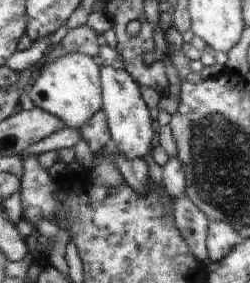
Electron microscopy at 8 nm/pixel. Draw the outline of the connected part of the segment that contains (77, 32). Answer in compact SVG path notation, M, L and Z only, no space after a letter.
M82 25L74 29L70 29L65 35L63 41L54 45L42 57L37 65L37 70L40 70L47 62L55 61L64 54L91 55L92 58L99 56L99 34L87 25Z

